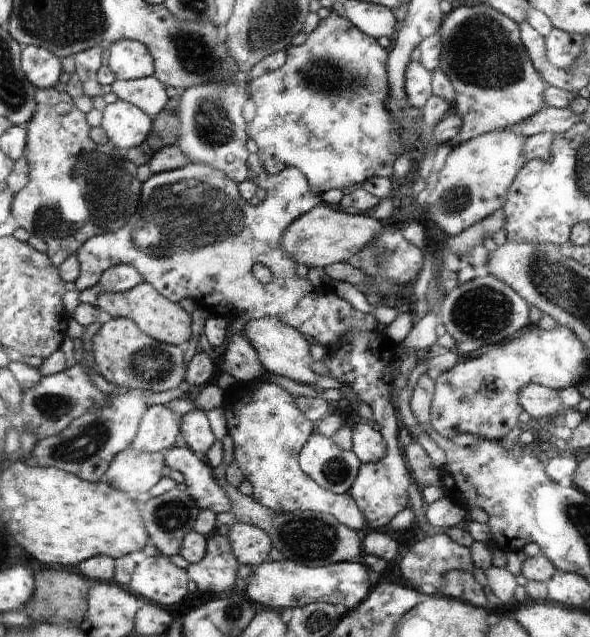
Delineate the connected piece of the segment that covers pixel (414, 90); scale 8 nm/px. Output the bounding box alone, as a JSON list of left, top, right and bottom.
[406,61,432,109]

